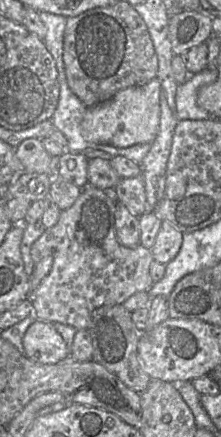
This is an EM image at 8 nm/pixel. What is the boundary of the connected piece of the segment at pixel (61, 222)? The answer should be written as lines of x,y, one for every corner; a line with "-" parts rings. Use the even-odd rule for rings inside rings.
90,184
81,188
81,193
71,207
61,211
58,222
45,229
31,247
31,258
34,264
44,256
52,255
53,263
50,272
43,278
33,293
33,312
37,319
50,323
62,323
77,330
87,329
92,313
102,306
113,306
124,303
137,292
148,292
154,282
149,268
153,261
151,250
142,245
128,248
119,243
115,233
115,205
117,194
112,189
99,189

